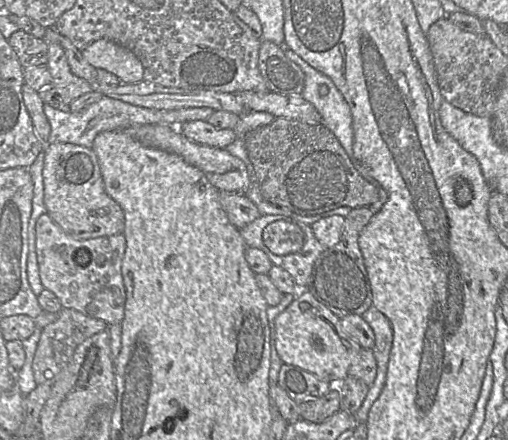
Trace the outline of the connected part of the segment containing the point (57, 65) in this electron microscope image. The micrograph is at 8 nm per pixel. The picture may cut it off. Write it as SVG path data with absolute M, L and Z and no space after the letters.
M48 43L46 66L52 76L51 86L56 89L65 105L69 105L78 97L93 91L89 82L71 72L65 51L58 43Z

